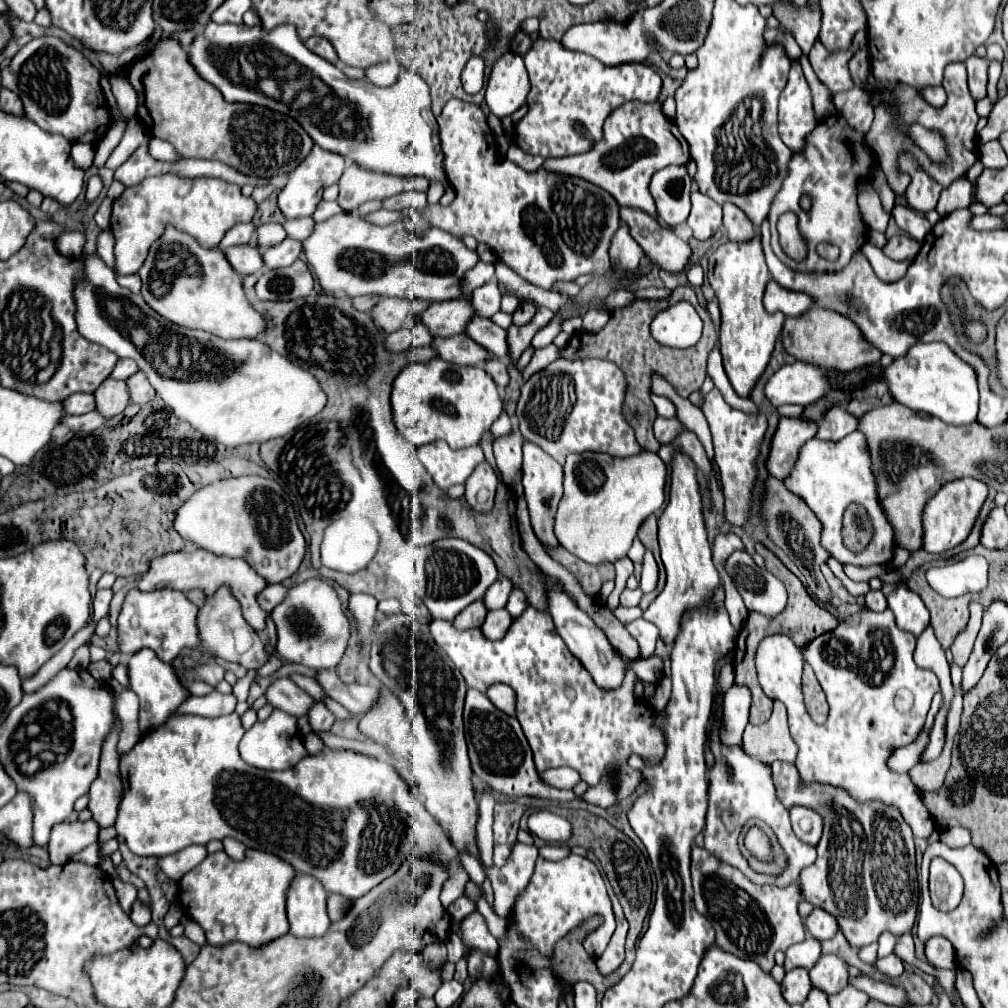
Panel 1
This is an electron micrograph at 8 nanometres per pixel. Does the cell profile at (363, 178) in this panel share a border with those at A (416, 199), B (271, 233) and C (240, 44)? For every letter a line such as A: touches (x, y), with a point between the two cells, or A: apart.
A: touches (402, 192)
B: apart
C: touches (388, 173)

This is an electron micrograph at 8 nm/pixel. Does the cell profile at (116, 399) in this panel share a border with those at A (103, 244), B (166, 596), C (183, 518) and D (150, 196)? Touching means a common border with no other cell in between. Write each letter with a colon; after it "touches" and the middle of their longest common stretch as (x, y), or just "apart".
A: apart
B: apart
C: apart
D: apart

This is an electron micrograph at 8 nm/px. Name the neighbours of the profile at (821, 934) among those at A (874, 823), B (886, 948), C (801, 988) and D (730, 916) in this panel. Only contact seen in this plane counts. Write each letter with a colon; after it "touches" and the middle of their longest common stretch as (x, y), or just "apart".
A: touches (830, 915)
B: apart
C: apart
D: touches (805, 926)

